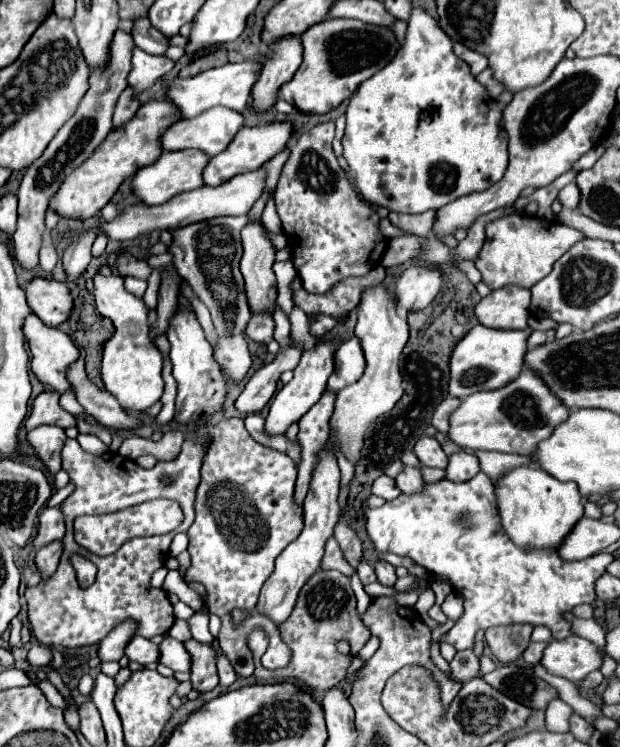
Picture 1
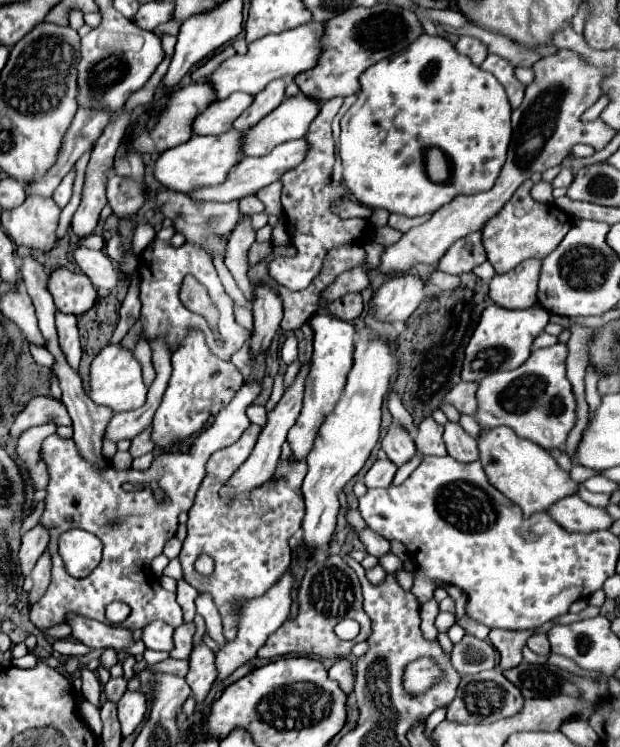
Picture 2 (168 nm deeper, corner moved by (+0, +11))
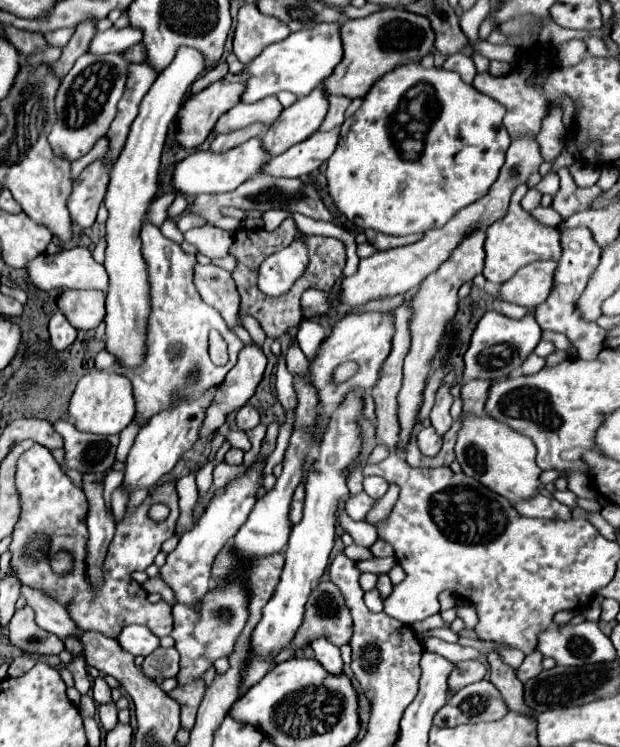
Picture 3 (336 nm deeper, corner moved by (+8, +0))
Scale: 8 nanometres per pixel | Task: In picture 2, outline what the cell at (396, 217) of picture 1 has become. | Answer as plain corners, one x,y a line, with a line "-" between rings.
391,215
391,217
389,217
389,227
397,229
397,231
401,231
401,233
407,233
409,229
425,223
427,219
429,219
429,215
425,215
425,217
413,217
413,219
411,219
411,217
403,217
403,215

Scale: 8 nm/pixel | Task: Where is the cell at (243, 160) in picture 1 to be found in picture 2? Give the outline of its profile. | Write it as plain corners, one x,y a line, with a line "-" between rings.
303,93
285,99
271,115
263,117
253,129
243,131
243,153
265,155
279,143
307,135
311,121
319,113
319,101

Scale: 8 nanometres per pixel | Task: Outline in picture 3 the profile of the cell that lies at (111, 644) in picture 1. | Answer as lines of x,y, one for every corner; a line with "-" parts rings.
97,676
95,680
93,680
93,700
97,702
97,704
101,704
101,702
111,702
111,692
109,692
111,688
107,686
107,682
105,682
105,678
103,676

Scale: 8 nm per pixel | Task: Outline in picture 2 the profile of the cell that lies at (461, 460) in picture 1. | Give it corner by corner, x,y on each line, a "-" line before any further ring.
447,421
443,439
445,439
445,445
447,445
447,453
453,459
457,459
461,463
471,463
471,461
479,459
477,441
469,433
465,433
459,423

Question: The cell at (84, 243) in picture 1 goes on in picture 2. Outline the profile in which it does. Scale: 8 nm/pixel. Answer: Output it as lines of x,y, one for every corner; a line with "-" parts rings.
117,111
117,119
105,127
103,135
97,139
95,147
93,147
93,153
91,153
91,159
89,159
89,165
87,165
87,171
85,171
85,185
83,185
83,193
81,193
81,205
79,209
75,211
73,215
73,221
71,221
71,227
73,227
73,233
77,237
87,237
93,233
97,221
99,221
99,213
101,209
105,207
107,203
107,197
105,197
105,183
107,183
107,177
113,173
113,157
115,157
115,151
125,135
125,129
129,125
129,117
131,113
123,113
123,111

